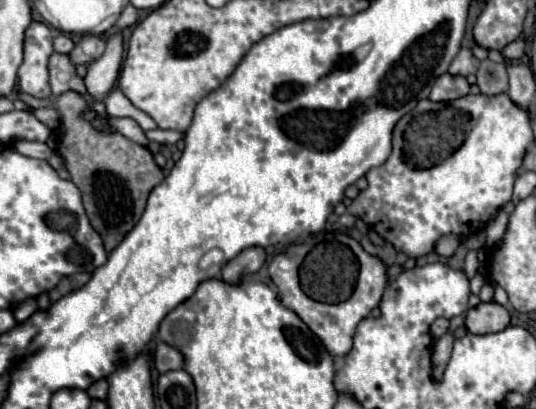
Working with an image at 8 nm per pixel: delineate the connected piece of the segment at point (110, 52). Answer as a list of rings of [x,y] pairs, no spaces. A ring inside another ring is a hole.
[[[122,33],[110,35],[102,57],[98,57],[92,65],[88,65],[88,75],[84,83],[86,83],[88,93],[94,95],[96,99],[104,99],[118,79],[120,65],[122,65],[122,53],[124,53],[122,45],[124,45]]]

